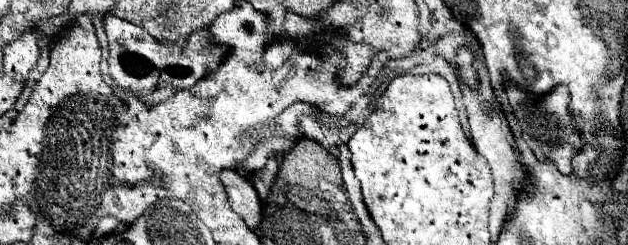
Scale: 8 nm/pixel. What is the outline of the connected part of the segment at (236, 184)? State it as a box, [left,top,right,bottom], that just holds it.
[220,169,262,229]

